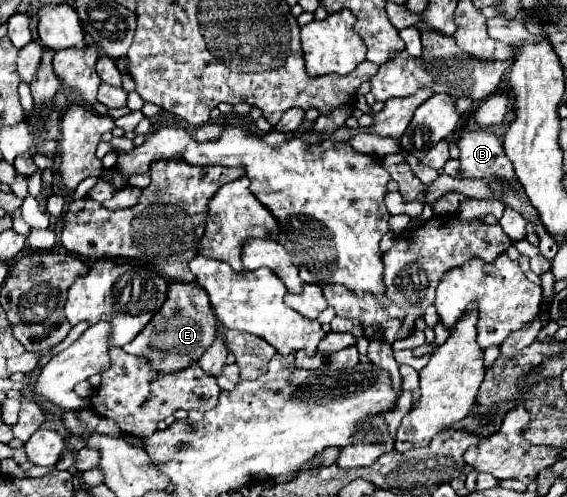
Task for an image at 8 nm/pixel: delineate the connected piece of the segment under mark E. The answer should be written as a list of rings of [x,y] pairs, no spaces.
[[[171,283],[167,293],[167,303],[159,309],[155,319],[123,349],[131,355],[145,355],[159,371],[179,371],[189,363],[197,361],[199,355],[211,345],[217,333],[217,319],[211,311],[207,293],[197,283]]]

